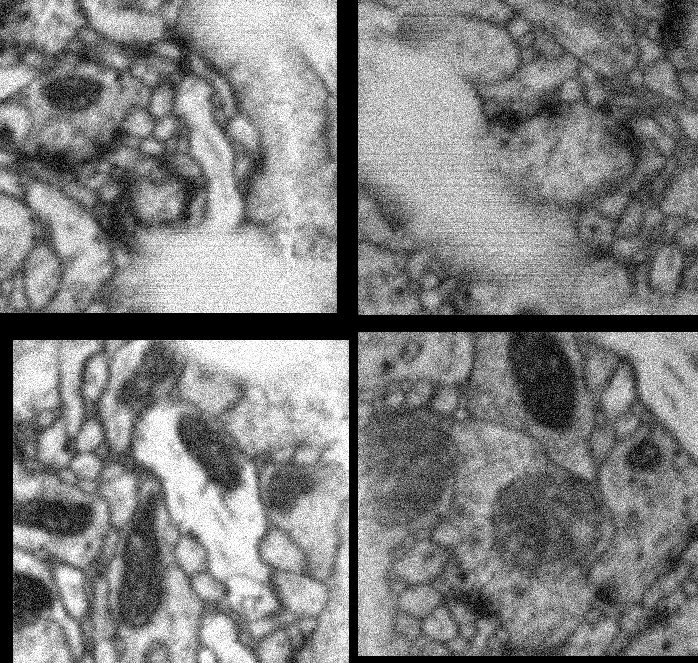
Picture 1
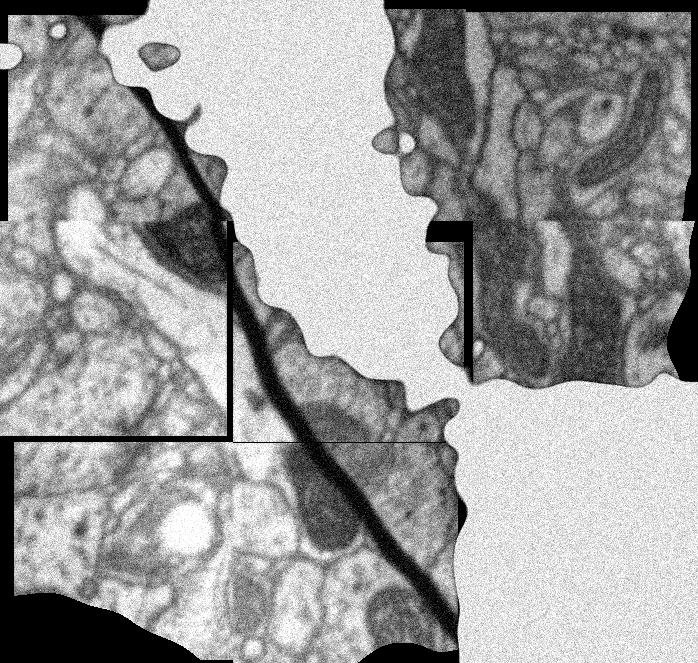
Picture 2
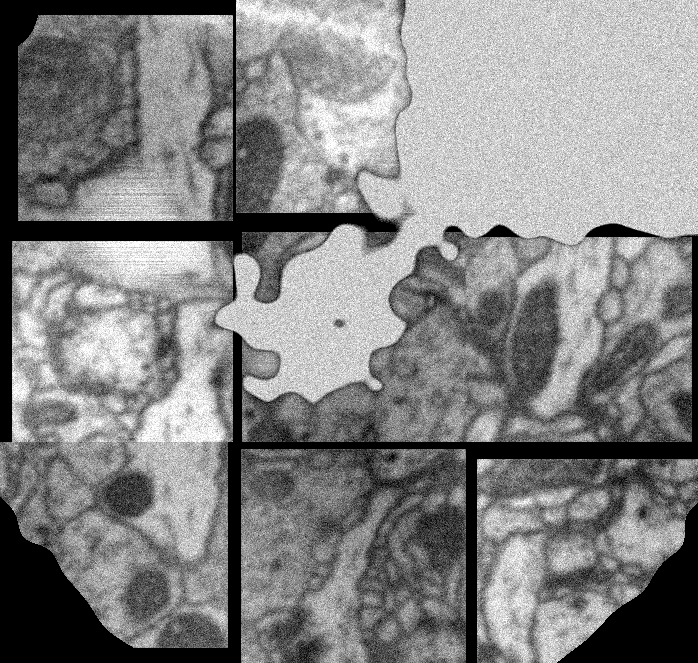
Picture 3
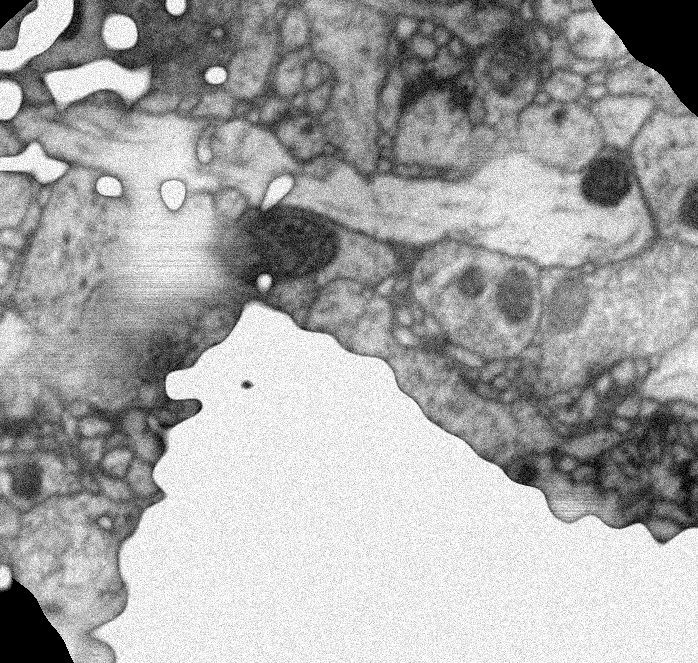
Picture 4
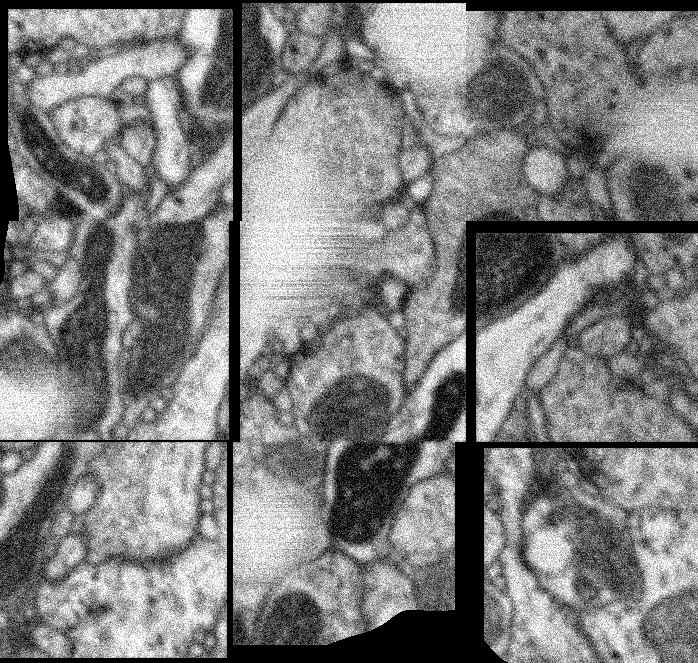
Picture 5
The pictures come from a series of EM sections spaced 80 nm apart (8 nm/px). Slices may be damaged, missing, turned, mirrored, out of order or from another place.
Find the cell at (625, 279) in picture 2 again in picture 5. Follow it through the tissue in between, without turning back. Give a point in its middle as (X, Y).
(63, 288)

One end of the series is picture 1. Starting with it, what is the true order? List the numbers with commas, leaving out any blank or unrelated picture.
1, 3, 4, 2, 5

